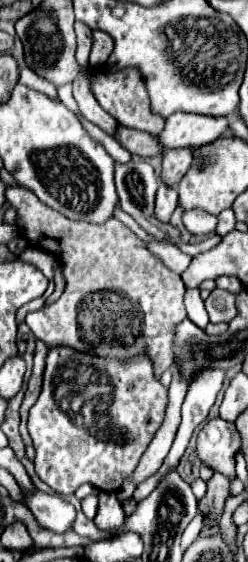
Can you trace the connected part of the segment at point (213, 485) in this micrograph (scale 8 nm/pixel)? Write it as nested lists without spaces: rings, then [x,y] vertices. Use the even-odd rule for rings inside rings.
[[[212,475],[212,479],[208,479],[208,491],[206,495],[202,497],[204,503],[216,503],[216,509],[214,513],[210,513],[206,517],[206,525],[210,525],[214,521],[214,515],[218,517],[224,509],[224,503],[226,499],[230,499],[230,487],[228,487],[228,479],[224,479],[224,475]]]

